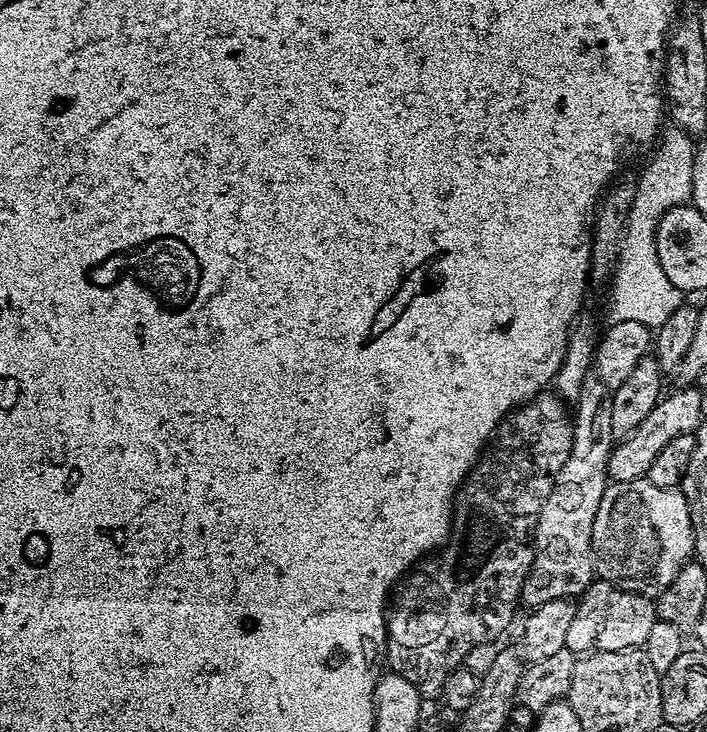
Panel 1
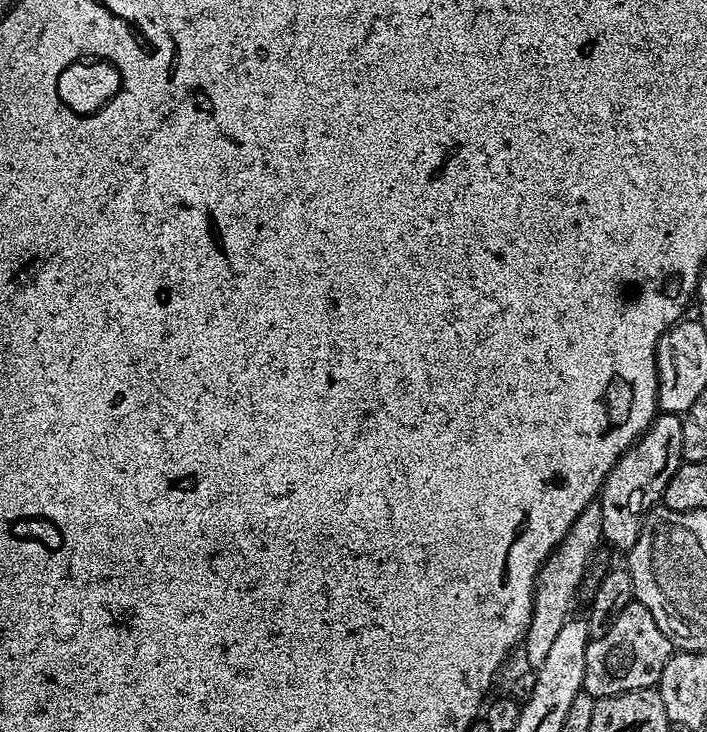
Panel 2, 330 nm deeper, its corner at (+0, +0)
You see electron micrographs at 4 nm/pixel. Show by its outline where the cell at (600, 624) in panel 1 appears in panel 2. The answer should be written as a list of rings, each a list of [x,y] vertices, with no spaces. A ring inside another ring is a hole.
[[[639,606],[621,607],[611,620],[612,625],[601,636],[593,635],[586,646],[583,691],[589,697],[599,698],[659,685],[664,664],[674,651],[673,641],[658,630],[652,616]]]

